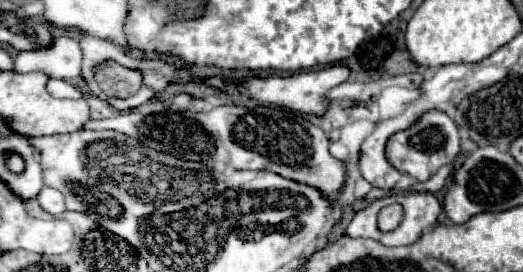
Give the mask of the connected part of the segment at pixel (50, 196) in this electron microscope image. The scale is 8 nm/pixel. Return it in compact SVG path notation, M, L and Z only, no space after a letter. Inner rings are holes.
M45 187L39 195L37 195L37 201L39 205L51 213L51 215L59 215L65 211L65 201L63 201L63 195L57 191L57 189L49 189Z

